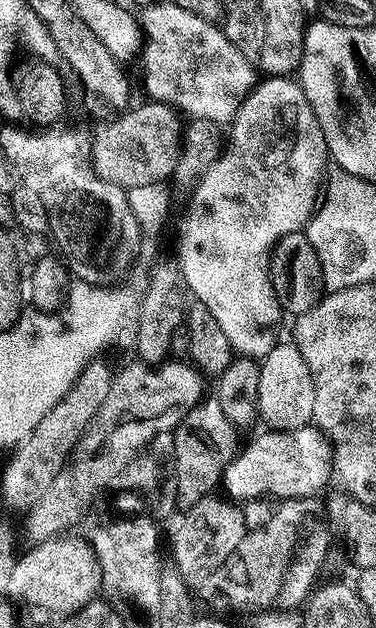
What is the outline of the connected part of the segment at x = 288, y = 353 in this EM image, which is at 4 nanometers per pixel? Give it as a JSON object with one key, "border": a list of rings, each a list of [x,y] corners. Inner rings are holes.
{"border":[[[291,341],[277,342],[275,347],[259,360],[260,376],[258,377],[259,418],[268,422],[273,431],[289,431],[299,427],[307,427],[314,419],[314,381],[310,377],[310,368],[302,353],[298,353],[296,344]]]}

